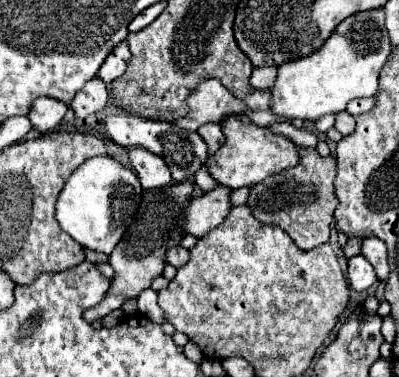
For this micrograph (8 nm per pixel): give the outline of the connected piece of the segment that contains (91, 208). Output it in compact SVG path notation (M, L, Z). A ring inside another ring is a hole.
M110 156L86 160L70 178L58 196L56 218L66 234L70 234L84 248L110 254L120 242L128 224L134 220L140 206L142 186L136 174L124 168Z

